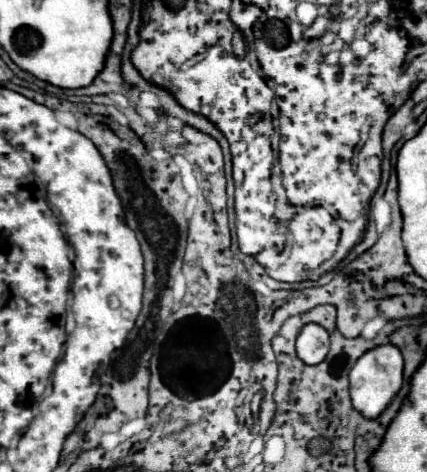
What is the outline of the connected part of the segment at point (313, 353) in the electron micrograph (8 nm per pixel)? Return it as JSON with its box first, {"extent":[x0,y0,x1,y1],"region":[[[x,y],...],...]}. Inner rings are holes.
{"extent":[296,322,328,366],"region":[[[310,322],[304,326],[296,338],[298,358],[310,366],[320,364],[328,354],[328,332],[320,324]]]}

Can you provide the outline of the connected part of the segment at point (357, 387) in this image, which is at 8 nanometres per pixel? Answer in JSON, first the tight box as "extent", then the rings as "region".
{"extent":[350,342,404,418],"region":[[[390,342],[364,352],[354,364],[354,368],[350,370],[350,398],[352,398],[354,408],[366,418],[376,418],[400,390],[402,370],[404,370],[402,354]]]}

